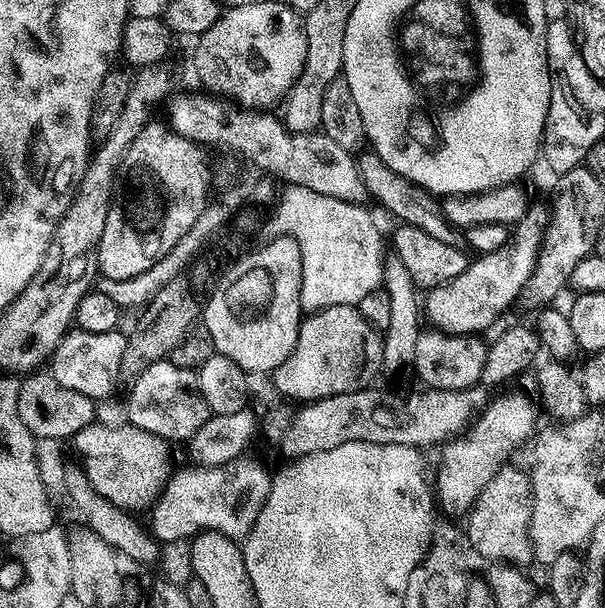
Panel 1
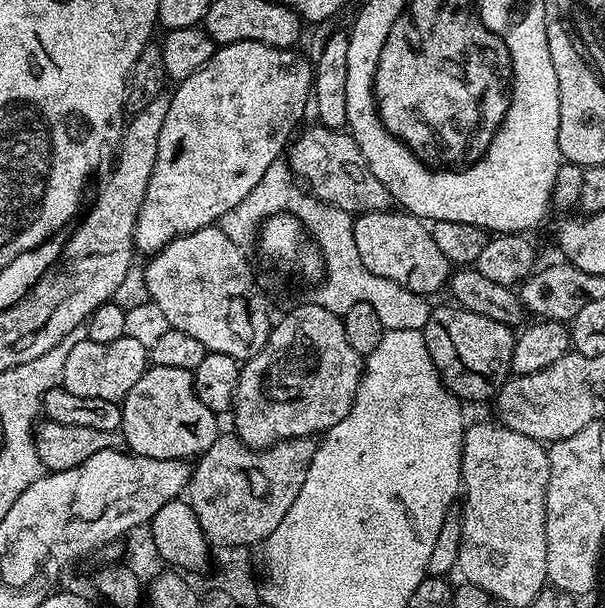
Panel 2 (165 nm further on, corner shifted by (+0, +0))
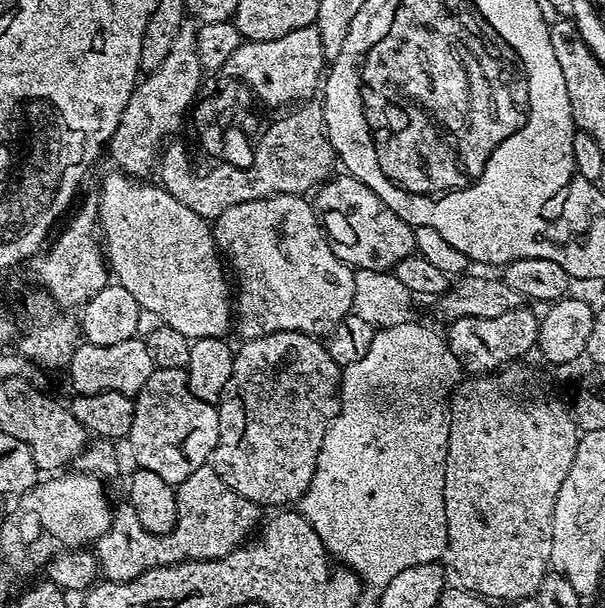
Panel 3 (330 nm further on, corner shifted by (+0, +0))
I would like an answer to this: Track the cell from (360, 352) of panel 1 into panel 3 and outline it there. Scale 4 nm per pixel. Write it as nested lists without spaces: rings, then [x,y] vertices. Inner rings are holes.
[[[275,332],[244,340],[241,345],[234,352],[230,382],[226,382],[226,390],[220,395],[220,433],[210,466],[242,498],[250,498],[261,506],[292,506],[306,494],[322,442],[340,410],[338,389],[342,369],[330,358],[325,341],[305,332]]]

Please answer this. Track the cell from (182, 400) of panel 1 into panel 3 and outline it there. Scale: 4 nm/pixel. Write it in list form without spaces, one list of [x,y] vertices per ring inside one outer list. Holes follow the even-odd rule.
[[[153,367],[146,386],[142,386],[134,399],[134,426],[130,426],[126,444],[132,447],[132,456],[139,467],[154,470],[162,482],[175,486],[211,461],[212,452],[218,446],[220,409],[210,402],[202,402],[202,398],[194,398],[185,369]]]

